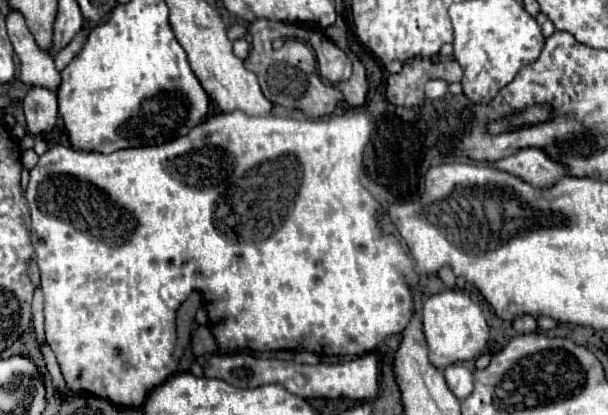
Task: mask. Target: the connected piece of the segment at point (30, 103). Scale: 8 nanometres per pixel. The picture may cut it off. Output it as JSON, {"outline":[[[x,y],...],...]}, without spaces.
{"outline":[[[30,88],[22,104],[30,134],[48,132],[54,128],[58,118],[58,98],[54,92],[44,88]]]}

